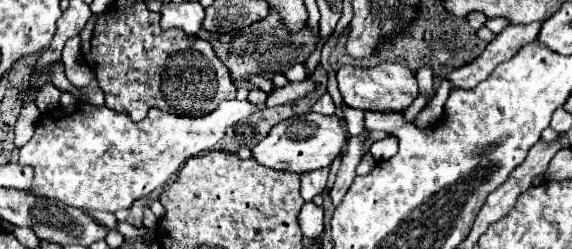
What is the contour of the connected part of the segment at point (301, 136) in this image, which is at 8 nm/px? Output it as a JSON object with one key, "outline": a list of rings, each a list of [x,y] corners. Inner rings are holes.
{"outline":[[[306,113],[300,117],[292,117],[280,121],[270,129],[270,133],[252,149],[252,157],[270,169],[286,169],[292,173],[306,173],[322,167],[330,167],[330,163],[342,153],[348,141],[348,131],[342,119],[336,115],[322,115],[322,113]]]}

